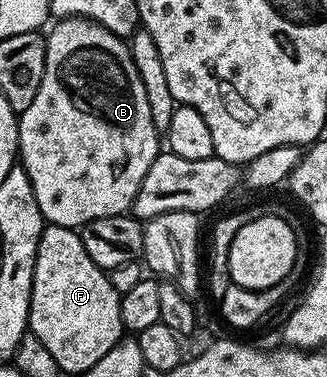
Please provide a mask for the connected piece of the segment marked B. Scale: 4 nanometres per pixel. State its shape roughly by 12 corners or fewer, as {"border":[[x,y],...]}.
{"border":[[46,34],[19,119],[44,222],[127,213],[161,152],[128,42]]}

